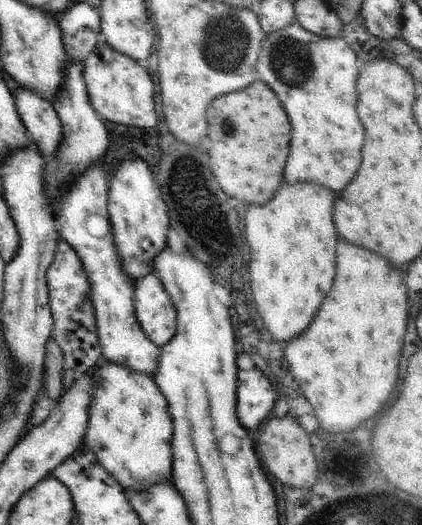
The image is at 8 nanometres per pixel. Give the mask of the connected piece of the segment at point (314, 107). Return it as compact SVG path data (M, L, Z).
M298 21L267 34L257 59L256 80L266 82L282 101L292 126L286 183L312 181L334 193L342 191L360 167L364 125L356 113L356 79L361 64L342 36L329 39L306 31Z

